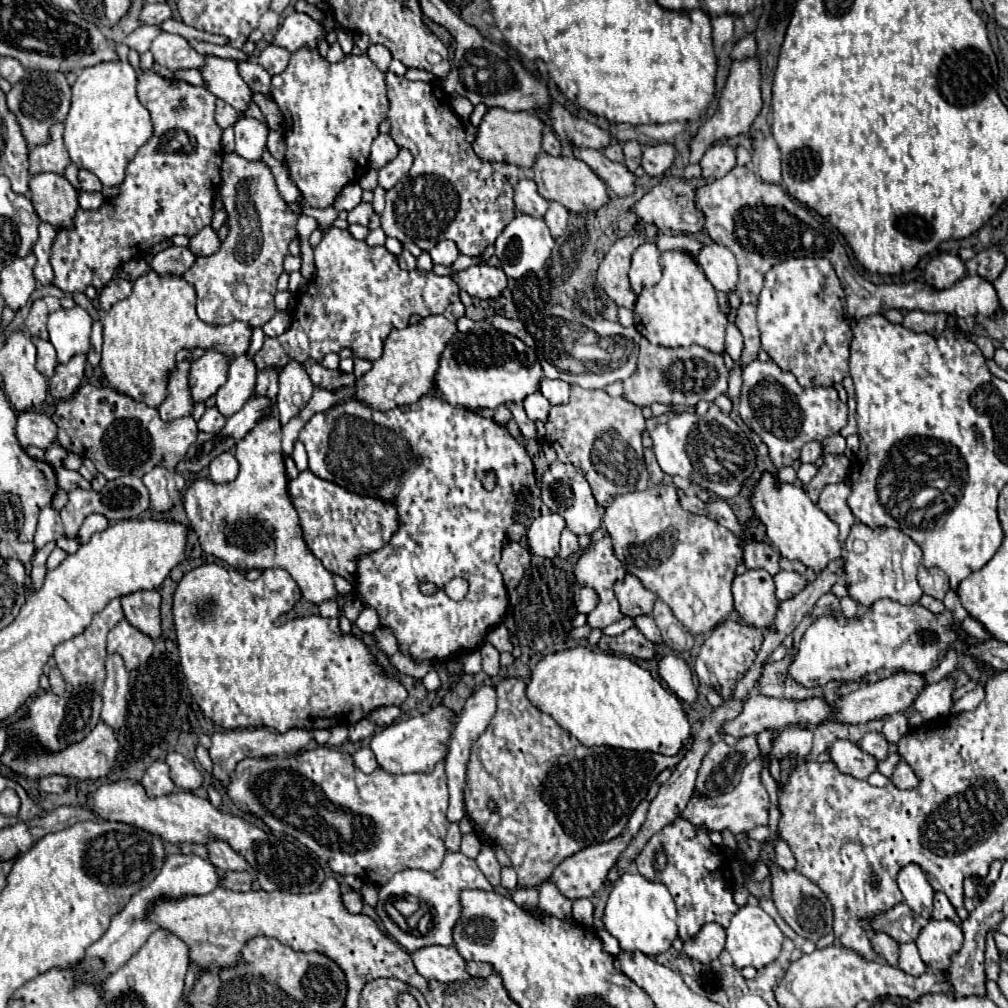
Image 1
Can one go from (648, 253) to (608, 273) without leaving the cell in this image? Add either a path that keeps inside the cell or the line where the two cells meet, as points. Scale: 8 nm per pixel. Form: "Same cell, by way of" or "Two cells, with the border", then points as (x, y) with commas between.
Two cells, with the border (637, 296), (632, 290), (629, 279), (630, 264), (636, 248), (640, 244), (646, 243), (647, 240)

